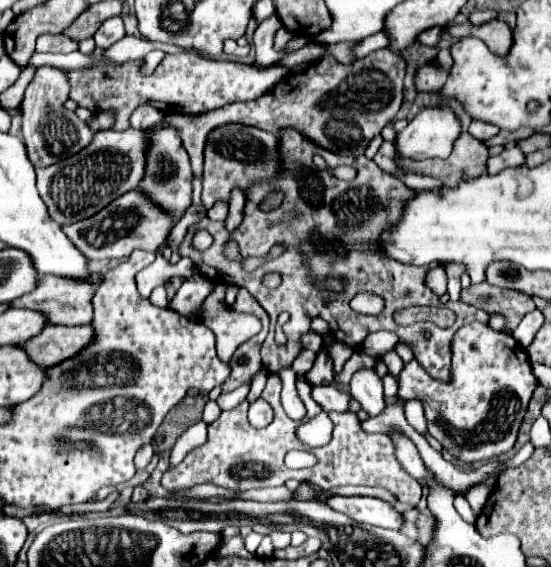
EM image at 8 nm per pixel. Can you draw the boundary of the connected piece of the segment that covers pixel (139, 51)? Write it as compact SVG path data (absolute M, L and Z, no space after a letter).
M127 35L127 37L123 37L121 41L113 43L113 45L107 49L105 55L107 55L111 61L123 63L123 61L131 61L131 59L141 59L141 57L145 57L147 53L157 49L170 54L194 50L160 42L150 42L145 39L139 39L139 37L129 37L129 35Z

